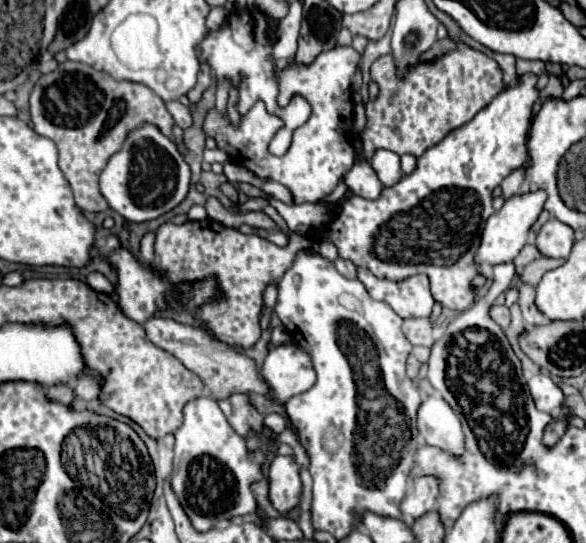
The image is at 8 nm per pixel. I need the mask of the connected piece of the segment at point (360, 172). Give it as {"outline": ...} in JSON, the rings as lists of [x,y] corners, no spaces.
{"outline":[[[356,162],[354,168],[346,174],[344,182],[350,186],[350,190],[358,196],[364,196],[368,200],[376,200],[376,196],[380,196],[384,184],[380,184],[380,178],[376,176],[376,172],[372,172],[370,164],[364,162]]]}

